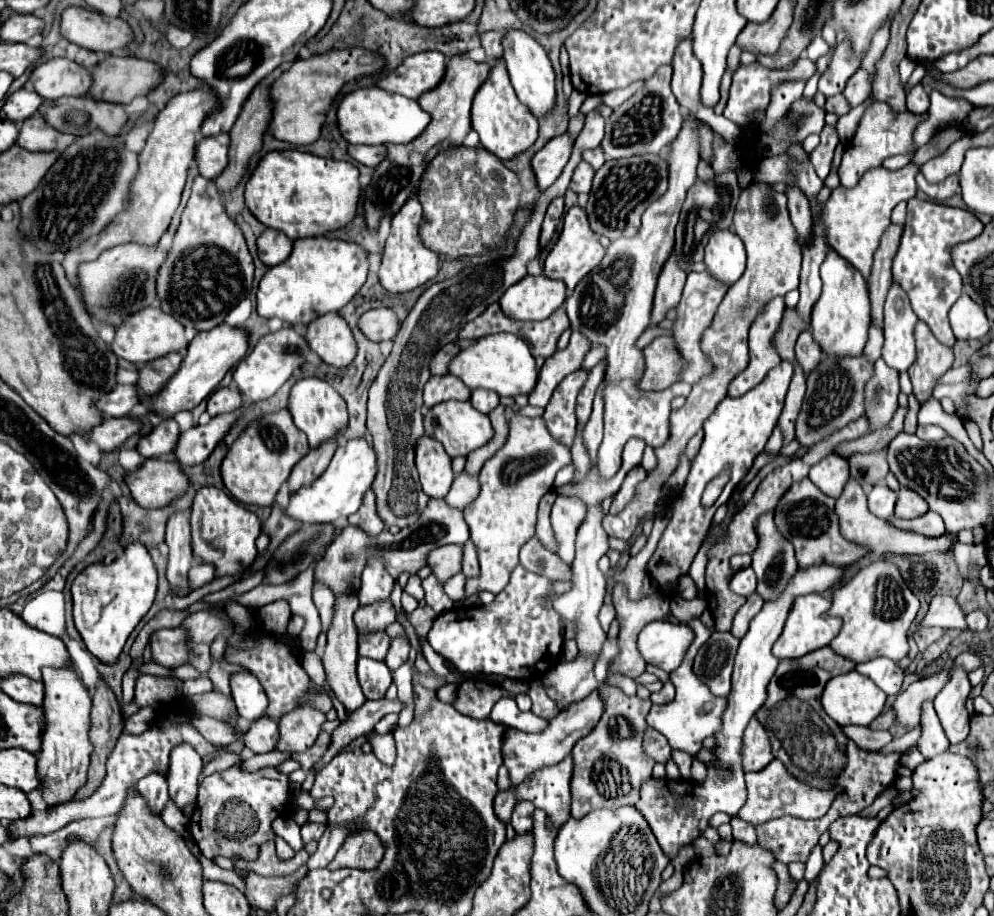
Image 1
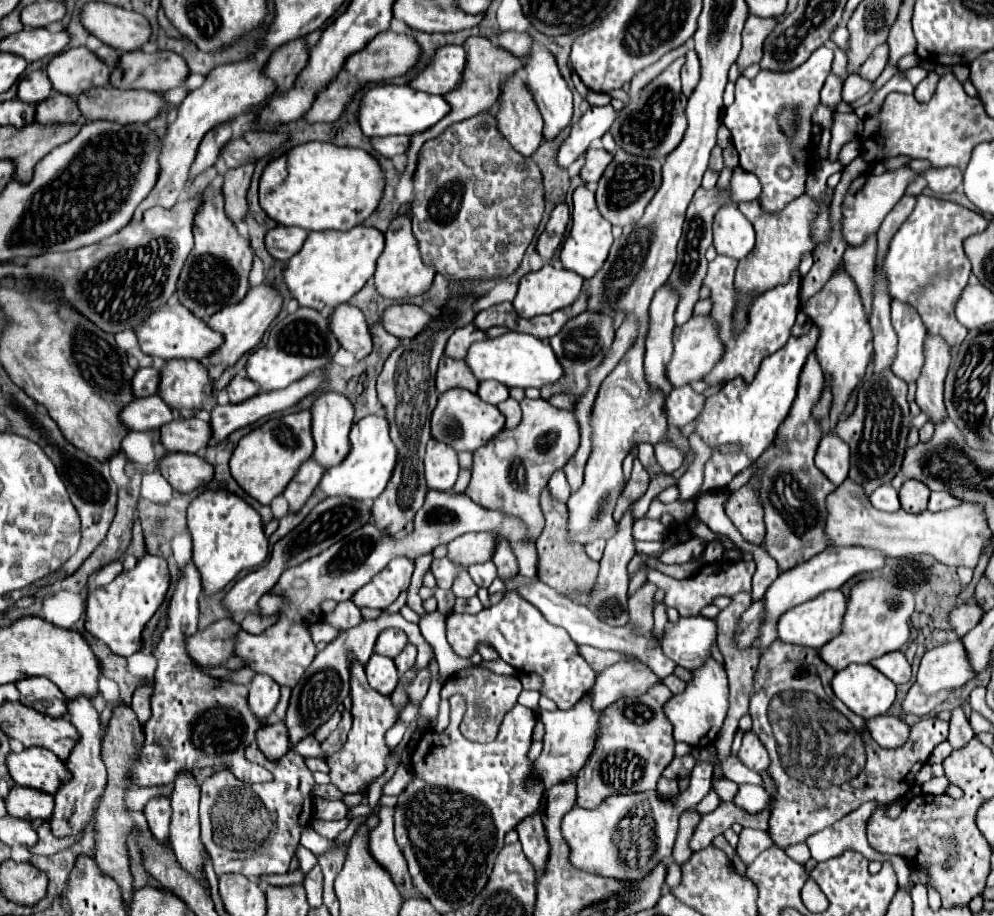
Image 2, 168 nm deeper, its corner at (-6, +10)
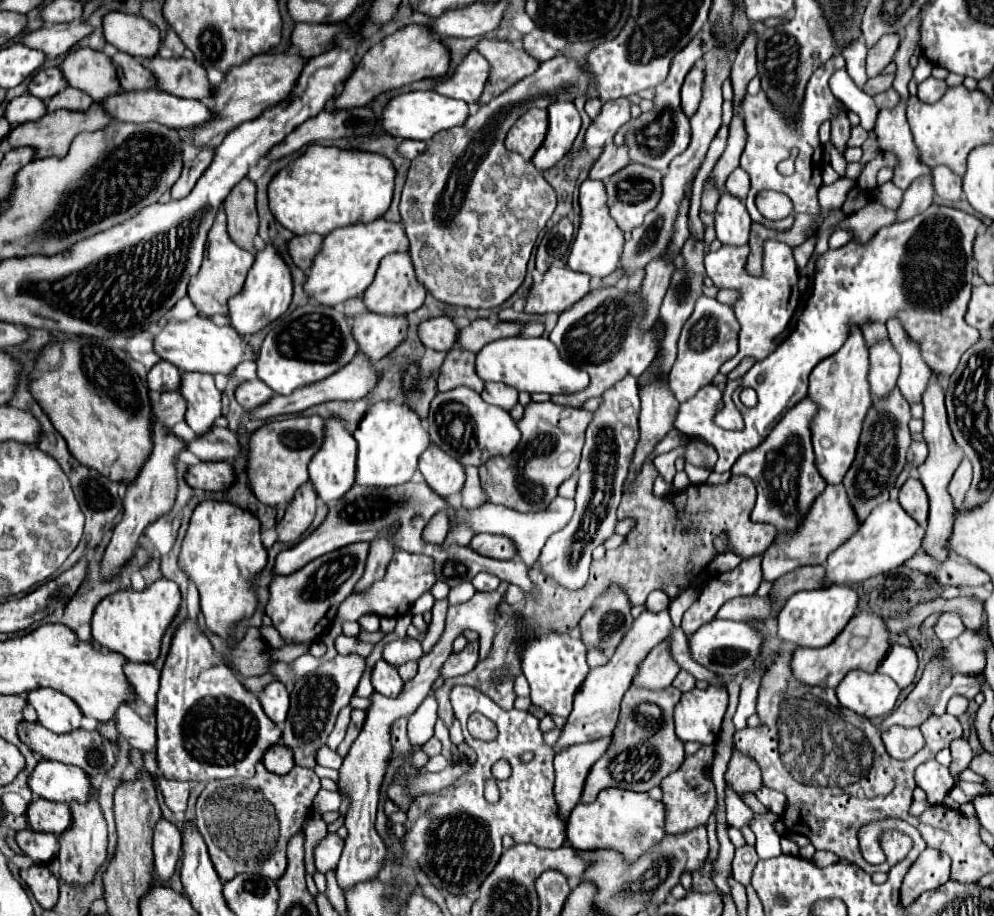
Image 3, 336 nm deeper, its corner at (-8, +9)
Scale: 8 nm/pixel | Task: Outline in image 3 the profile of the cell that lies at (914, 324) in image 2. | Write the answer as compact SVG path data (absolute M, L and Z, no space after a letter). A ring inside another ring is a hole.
M892 319L886 323L886 327L894 349L900 355L898 389L908 403L920 403L932 371L924 365L924 359L920 357L920 349L916 349L916 343L904 333L900 321Z

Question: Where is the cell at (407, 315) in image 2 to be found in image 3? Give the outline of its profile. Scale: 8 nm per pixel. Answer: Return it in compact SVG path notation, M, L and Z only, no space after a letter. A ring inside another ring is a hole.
M444 315L424 321L418 329L418 335L426 347L436 351L448 353L458 345L458 327L450 317Z

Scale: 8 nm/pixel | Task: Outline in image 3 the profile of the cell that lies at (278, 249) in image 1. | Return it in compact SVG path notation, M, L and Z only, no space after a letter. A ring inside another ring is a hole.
M314 233L312 235L296 235L288 245L294 265L300 267L304 273L310 271L312 261L320 253L320 249L322 249L322 237L314 235Z

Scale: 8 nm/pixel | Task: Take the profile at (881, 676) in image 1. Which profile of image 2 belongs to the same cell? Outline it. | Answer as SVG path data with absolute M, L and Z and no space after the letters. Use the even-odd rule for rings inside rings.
M896 650L896 652L888 652L876 660L870 662L874 668L878 668L884 676L888 676L894 684L904 684L910 680L912 676L912 670L910 670L910 664L906 660L906 656Z

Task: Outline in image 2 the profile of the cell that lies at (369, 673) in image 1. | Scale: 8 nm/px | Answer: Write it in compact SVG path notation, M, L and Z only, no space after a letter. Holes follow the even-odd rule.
M380 654L370 656L366 664L366 676L368 684L380 694L392 694L398 686L398 670L394 666L394 660Z

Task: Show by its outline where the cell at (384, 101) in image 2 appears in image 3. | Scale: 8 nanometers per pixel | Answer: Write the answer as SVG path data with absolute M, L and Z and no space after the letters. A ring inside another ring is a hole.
M412 91L396 95L384 109L384 129L398 139L418 139L428 141L436 133L464 125L468 119L468 103L458 99L448 99L436 91Z

